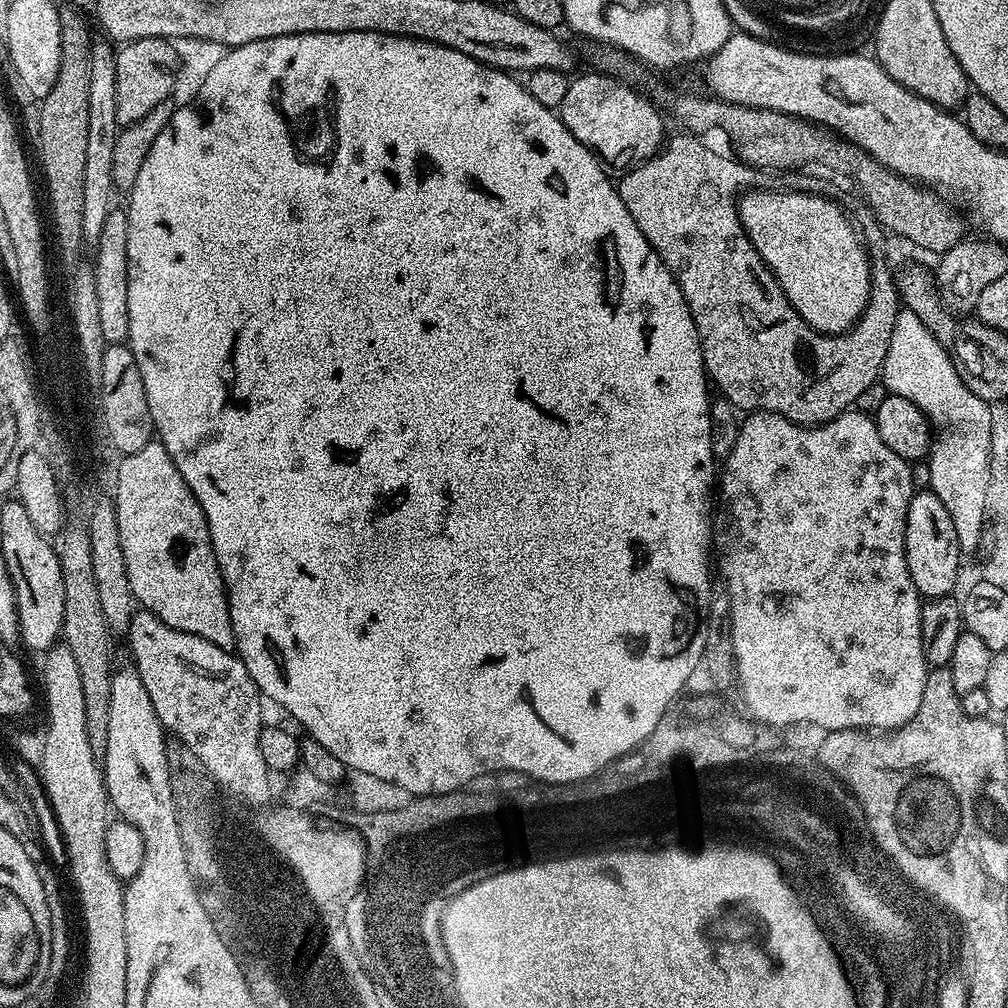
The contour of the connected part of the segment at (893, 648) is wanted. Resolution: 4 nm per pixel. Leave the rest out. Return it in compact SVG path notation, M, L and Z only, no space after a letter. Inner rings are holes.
M849 410L843 412L840 416L835 416L832 420L827 420L825 424L817 424L815 426L795 424L773 412L754 412L745 415L743 417L745 419L744 425L741 426L740 433L737 434L736 441L733 442L732 449L728 452L728 461L724 464L724 473L721 476L719 473L718 476L718 507L714 512L714 556L715 559L716 556L720 559L719 575L724 578L729 586L735 586L735 594L730 598L730 614L734 617L735 635L738 637L738 642L733 646L734 658L739 662L736 666L735 683L738 685L740 696L753 694L754 692L755 704L760 717L764 719L766 725L785 726L796 722L814 722L830 732L846 730L848 727L865 730L895 730L902 727L906 722L910 722L910 718L914 718L914 714L918 714L918 706L922 706L922 694L926 690L926 678L930 671L930 665L924 659L924 651L922 650L922 630L920 629L922 597L917 592L914 582L910 578L910 570L906 566L906 546L904 545L904 539L906 538L906 514L908 513L908 507L912 501L914 491L911 482L912 465L909 461L903 460L898 454L894 454L894 450L890 450L890 446L886 446L886 442L882 442L882 438L878 438L878 426L875 419L869 413L867 416L864 412L867 411ZM755 676L756 688L748 681L754 679Z

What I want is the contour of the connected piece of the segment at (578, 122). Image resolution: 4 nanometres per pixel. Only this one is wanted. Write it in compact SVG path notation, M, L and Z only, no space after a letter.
M595 70L589 73L589 76L580 76L569 83L566 96L558 107L560 121L568 127L570 134L590 149L605 169L616 174L656 155L666 140L665 117L656 105L637 89L621 84L612 76Z

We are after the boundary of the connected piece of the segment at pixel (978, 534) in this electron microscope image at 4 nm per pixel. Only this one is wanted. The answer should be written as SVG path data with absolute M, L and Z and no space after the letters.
M901 310L898 322L894 322L894 334L890 334L890 350L886 350L886 362L882 373L882 384L894 396L901 396L914 406L924 411L925 416L939 431L935 433L931 449L926 457L930 468L929 489L946 506L950 519L954 522L954 530L958 533L958 546L961 553L979 553L982 541L986 536L986 490L989 489L991 462L991 432L989 401L978 398L960 380L954 362L948 351L922 326L922 318L918 314Z

